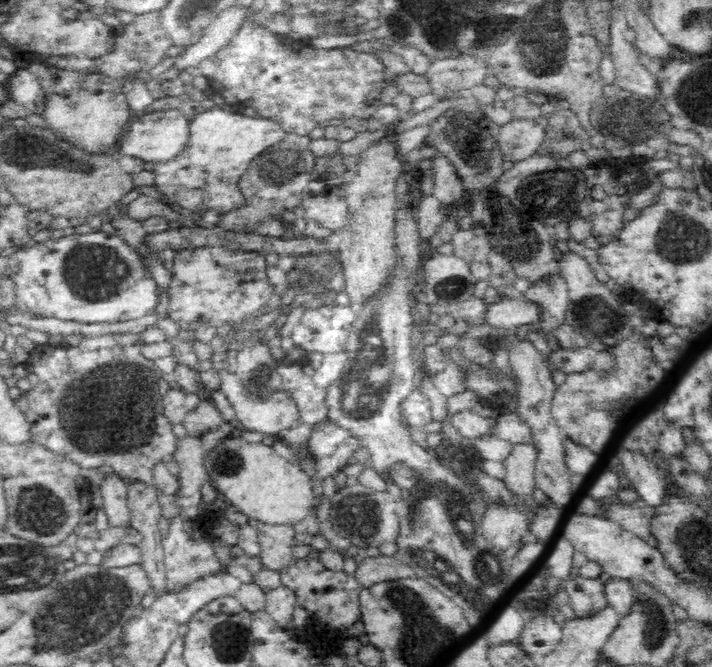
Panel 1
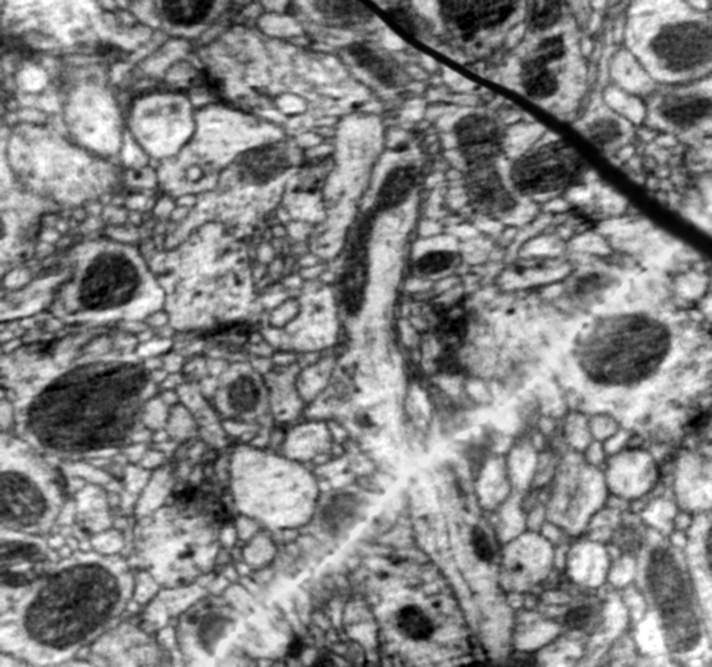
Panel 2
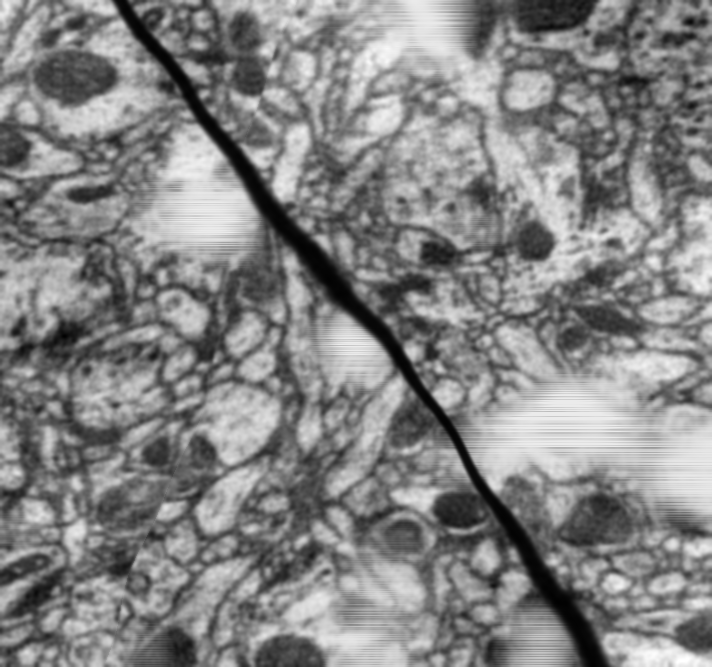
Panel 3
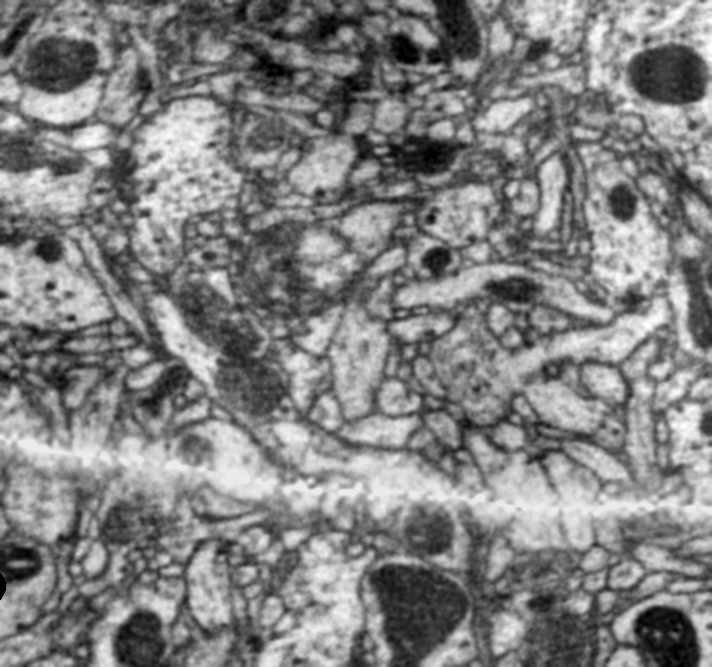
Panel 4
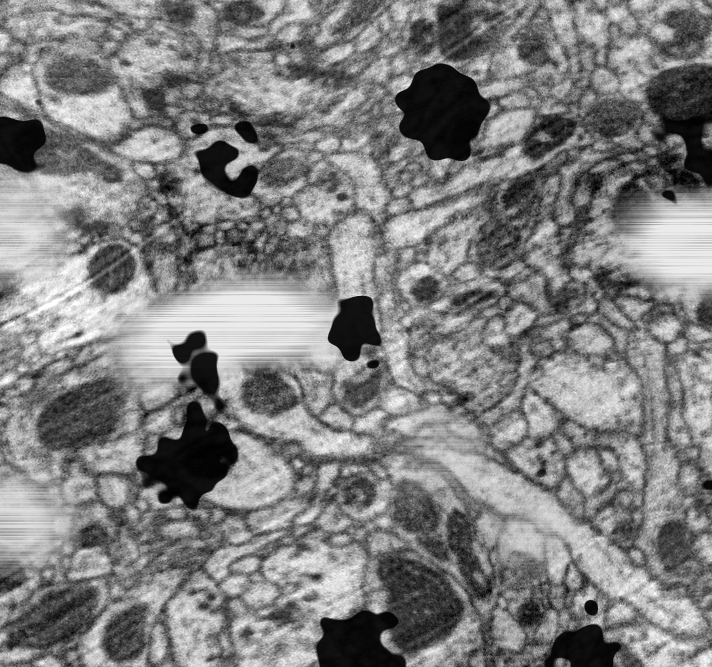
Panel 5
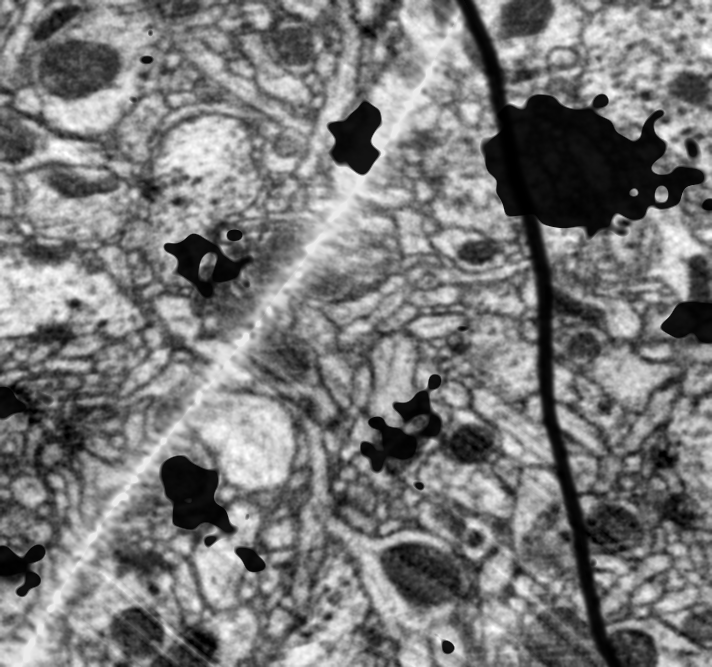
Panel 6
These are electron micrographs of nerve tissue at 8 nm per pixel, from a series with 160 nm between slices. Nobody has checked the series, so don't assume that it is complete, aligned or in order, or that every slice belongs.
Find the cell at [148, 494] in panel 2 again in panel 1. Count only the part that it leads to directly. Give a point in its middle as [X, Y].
[190, 454]

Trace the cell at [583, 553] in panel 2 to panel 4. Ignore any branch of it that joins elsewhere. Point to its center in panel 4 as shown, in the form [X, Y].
[518, 477]

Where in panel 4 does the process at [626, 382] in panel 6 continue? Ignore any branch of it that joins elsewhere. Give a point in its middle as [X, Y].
[606, 383]

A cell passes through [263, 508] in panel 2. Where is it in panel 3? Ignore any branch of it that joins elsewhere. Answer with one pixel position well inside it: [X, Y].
[245, 424]

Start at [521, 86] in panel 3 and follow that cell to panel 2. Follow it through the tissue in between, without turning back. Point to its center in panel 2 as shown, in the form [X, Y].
[520, 137]

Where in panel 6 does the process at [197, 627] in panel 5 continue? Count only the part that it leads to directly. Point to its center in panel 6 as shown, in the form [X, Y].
[220, 557]

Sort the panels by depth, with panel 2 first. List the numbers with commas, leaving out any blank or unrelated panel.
2, 1, 5, 4, 6, 3

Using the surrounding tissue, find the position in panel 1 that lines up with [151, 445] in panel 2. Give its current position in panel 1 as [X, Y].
[173, 449]

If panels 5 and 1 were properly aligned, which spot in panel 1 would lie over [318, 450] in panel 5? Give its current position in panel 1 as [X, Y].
[317, 457]

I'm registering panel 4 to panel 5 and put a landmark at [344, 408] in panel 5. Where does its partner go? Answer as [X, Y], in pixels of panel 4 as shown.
[333, 406]

